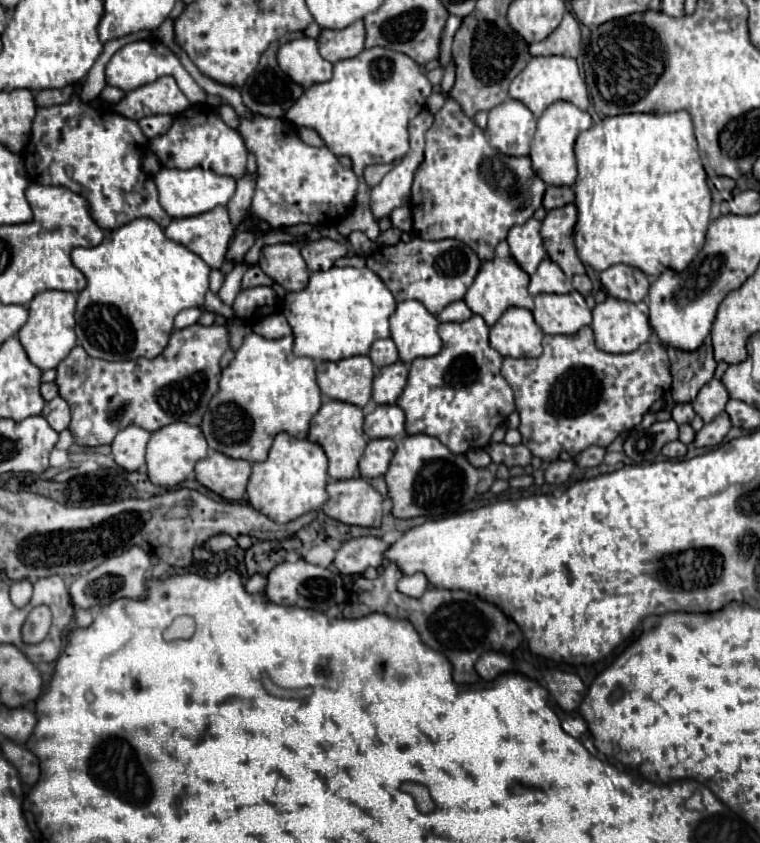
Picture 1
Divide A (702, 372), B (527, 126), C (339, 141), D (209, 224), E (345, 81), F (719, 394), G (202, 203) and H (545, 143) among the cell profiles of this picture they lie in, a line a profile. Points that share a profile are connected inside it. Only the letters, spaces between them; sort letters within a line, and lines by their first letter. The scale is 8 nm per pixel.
A
B
C E
D
F
G
H

